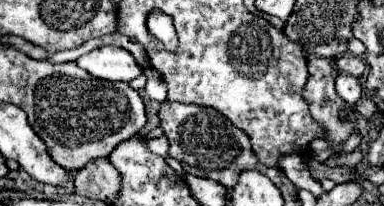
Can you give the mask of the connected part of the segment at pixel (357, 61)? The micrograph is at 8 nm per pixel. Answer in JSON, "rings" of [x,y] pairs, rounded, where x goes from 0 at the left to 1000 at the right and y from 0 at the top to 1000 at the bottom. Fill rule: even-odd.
{"rings":[[[896,262],[891,282],[870,291],[870,340],[875,359],[911,359],[911,369],[943,369],[948,350],[948,291],[938,272],[917,272],[917,262]]]}

